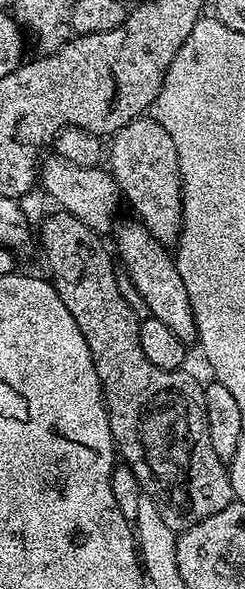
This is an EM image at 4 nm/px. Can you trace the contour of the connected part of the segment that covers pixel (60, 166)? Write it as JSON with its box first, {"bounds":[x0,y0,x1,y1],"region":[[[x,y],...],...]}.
{"bounds":[38,154,122,232],"region":[[[48,154],[43,156],[38,168],[38,183],[41,188],[44,186],[45,193],[56,202],[55,206],[78,217],[78,221],[82,221],[82,225],[86,225],[91,231],[111,232],[114,227],[112,211],[122,207],[120,186],[114,181],[111,170],[103,166],[100,168],[71,163],[65,155]]]}

